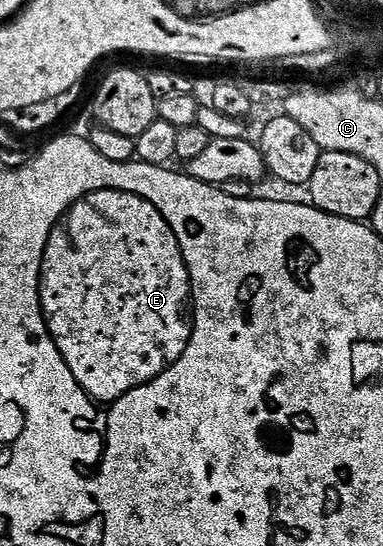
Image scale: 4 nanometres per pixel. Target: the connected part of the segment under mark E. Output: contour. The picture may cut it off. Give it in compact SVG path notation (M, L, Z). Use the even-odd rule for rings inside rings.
M111 186L83 190L79 198L71 198L71 202L67 202L67 206L63 206L63 210L55 214L51 226L47 226L39 266L35 269L35 299L37 305L41 307L41 320L45 328L49 328L49 336L53 344L57 344L57 352L61 352L61 360L65 360L65 368L73 372L77 384L85 391L87 397L99 404L116 402L118 398L125 396L125 392L146 382L152 382L159 373L172 366L182 356L191 339L192 319L189 317L189 311L193 306L191 281L183 253L177 244L177 236L173 236L173 228L169 228L169 220L165 220L165 216L161 216L155 205L147 200L147 194L138 194L136 190L121 192L121 188Z

